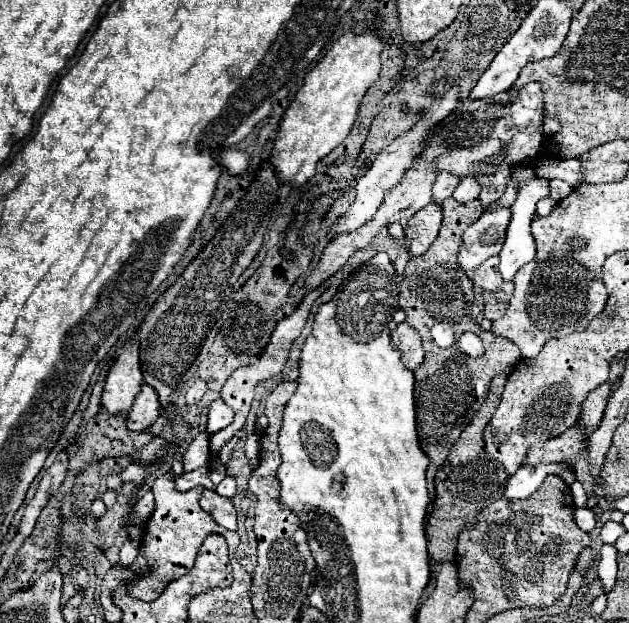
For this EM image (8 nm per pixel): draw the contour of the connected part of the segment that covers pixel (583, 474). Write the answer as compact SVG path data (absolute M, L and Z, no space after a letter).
M573 425L559 437L553 437L549 441L539 441L535 443L529 453L525 463L567 463L573 467L576 480L584 487L588 496L594 495L594 485L599 483L603 488L605 482L602 478L594 479L589 471L589 459L587 459L587 443L589 435L585 433L583 425Z

